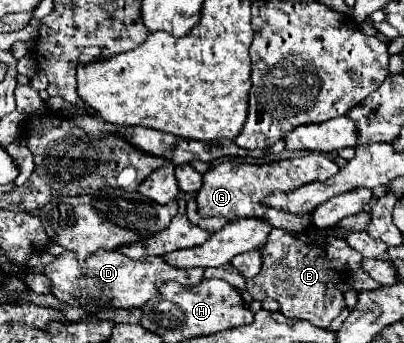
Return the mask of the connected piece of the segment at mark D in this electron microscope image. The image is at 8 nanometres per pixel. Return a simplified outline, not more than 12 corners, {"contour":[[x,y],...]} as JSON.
{"contour":[[61,254],[51,292],[89,314],[141,308],[157,282],[195,288],[205,268],[161,256]]}

